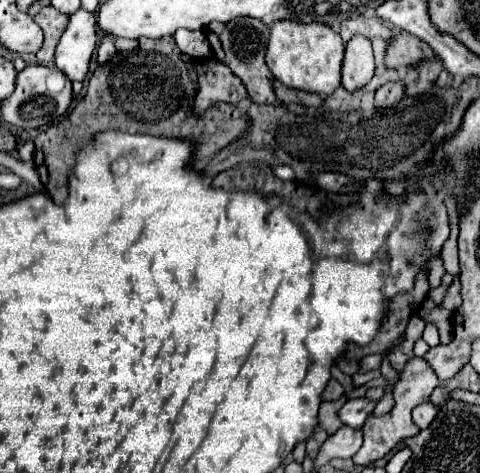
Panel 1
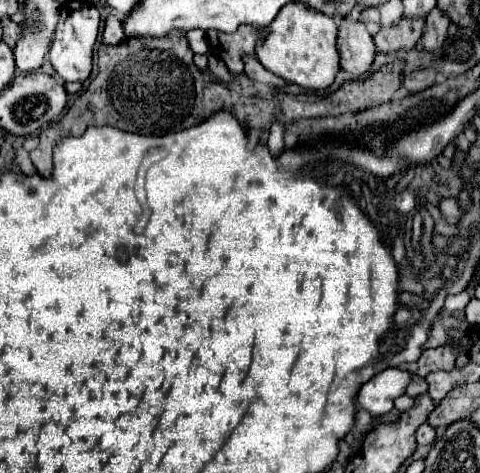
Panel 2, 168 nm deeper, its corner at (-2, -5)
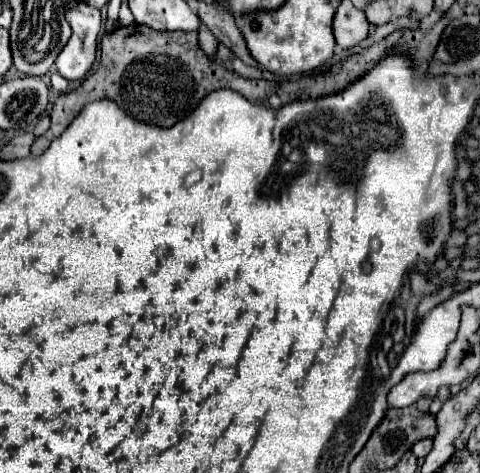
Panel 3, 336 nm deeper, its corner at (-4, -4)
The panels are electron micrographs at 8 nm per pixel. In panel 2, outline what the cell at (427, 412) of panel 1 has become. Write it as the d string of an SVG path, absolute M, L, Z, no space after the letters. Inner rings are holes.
M423 423L419 429L417 429L417 443L419 445L431 445L435 441L435 429L427 423Z

